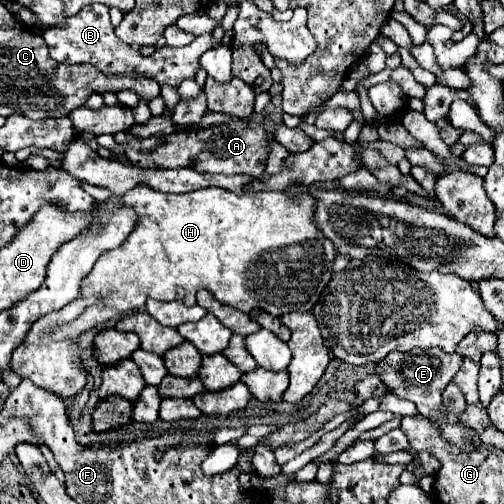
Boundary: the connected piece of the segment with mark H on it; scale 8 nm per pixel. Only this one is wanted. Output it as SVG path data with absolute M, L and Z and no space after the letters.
M140 184L140 188L134 188L132 192L128 192L128 196L122 196L122 204L128 204L130 208L134 208L138 212L138 224L136 228L130 232L130 238L124 240L124 244L120 244L120 248L114 248L112 252L104 252L104 256L100 256L92 268L92 272L88 276L84 276L84 280L80 282L80 296L100 296L100 306L92 306L86 308L72 324L62 324L60 328L56 328L54 336L56 340L64 340L70 336L78 336L84 330L94 328L96 324L108 322L112 318L120 318L124 314L128 314L130 310L138 310L144 308L146 298L156 298L156 300L182 300L186 306L194 306L196 304L196 292L198 290L208 290L214 294L216 300L240 310L240 312L250 312L252 308L260 308L272 316L282 316L284 312L310 312L314 308L314 304L318 302L322 290L326 288L326 284L332 278L332 262L336 258L334 246L332 242L324 236L324 234L316 234L316 224L312 220L314 216L314 200L310 194L302 194L298 198L288 198L284 192L248 192L244 196L238 196L230 190L222 190L222 188L200 188L188 194L164 194L164 192L156 192L152 188L148 188L146 184Z

